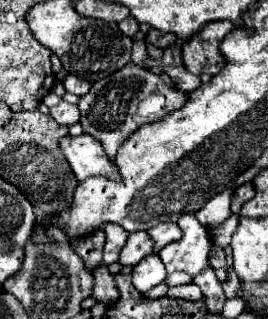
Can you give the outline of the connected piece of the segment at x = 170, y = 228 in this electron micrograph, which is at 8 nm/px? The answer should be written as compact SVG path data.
M174 222L158 224L156 228L150 228L150 230L148 230L148 234L150 234L150 236L154 238L154 242L156 242L154 252L160 252L160 248L164 248L166 244L176 242L176 240L180 240L180 238L182 238L182 230L180 230L180 226L178 226L178 224L174 224Z

